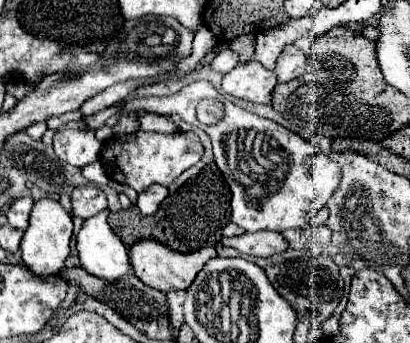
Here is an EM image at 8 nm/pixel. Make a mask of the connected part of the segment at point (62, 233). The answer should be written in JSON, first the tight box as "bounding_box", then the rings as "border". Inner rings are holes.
{"bounding_box":[21,198,73,276],"border":[[[41,198],[35,200],[29,226],[21,238],[21,254],[25,260],[25,266],[35,276],[55,276],[63,266],[65,258],[69,256],[69,240],[73,234],[73,218],[71,214],[53,198]]]}

